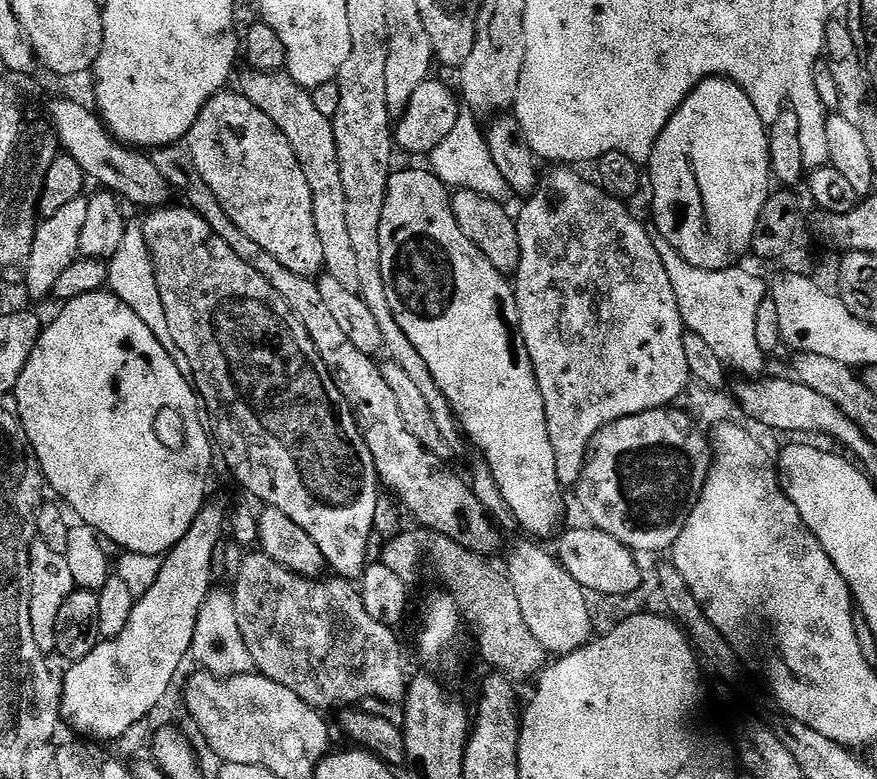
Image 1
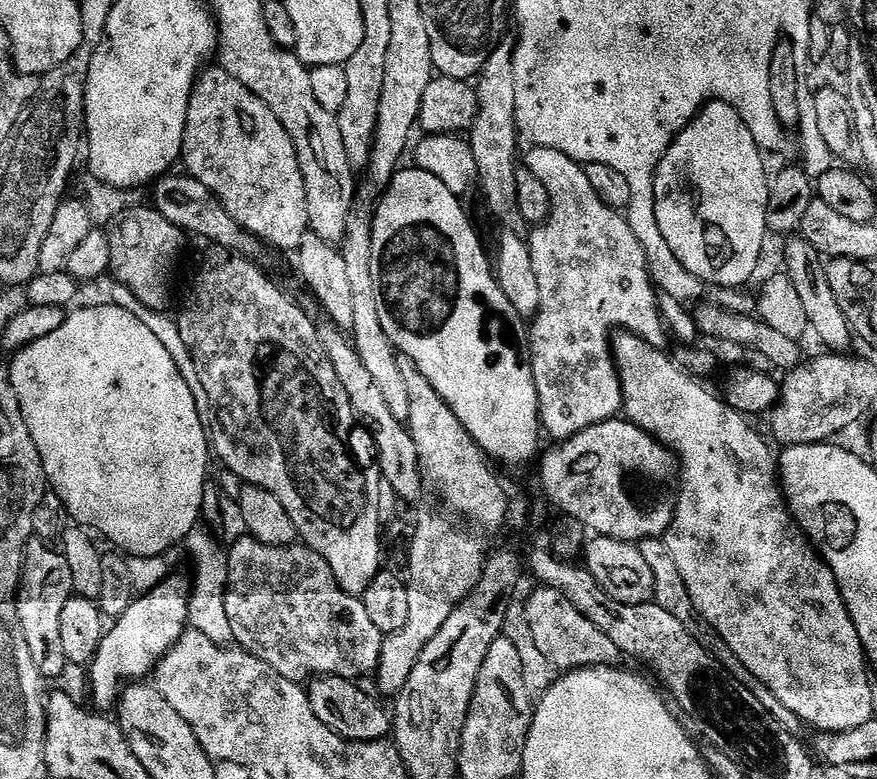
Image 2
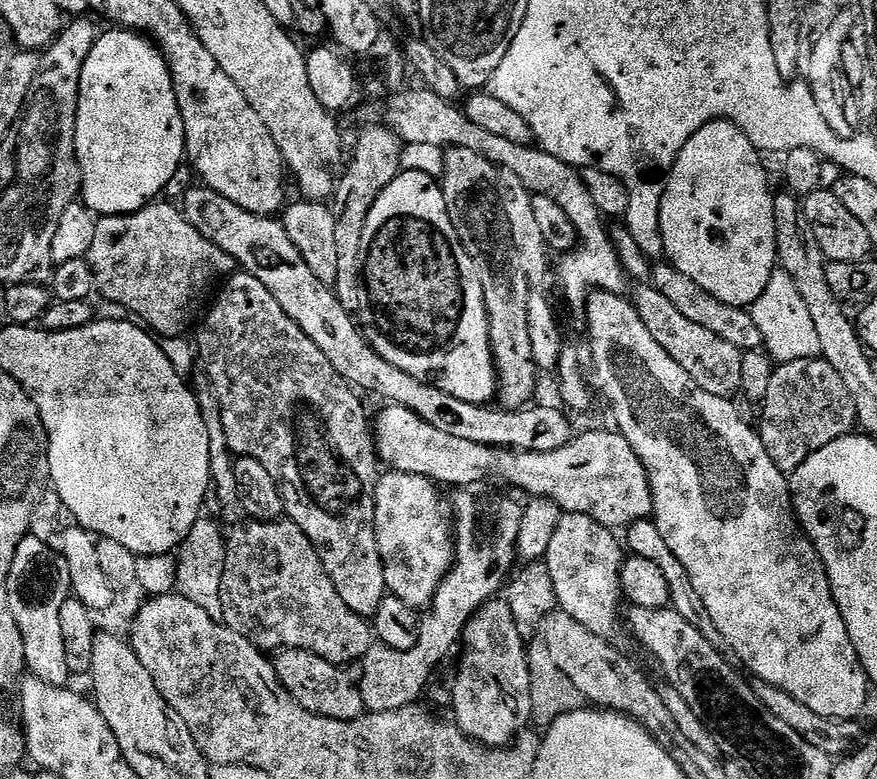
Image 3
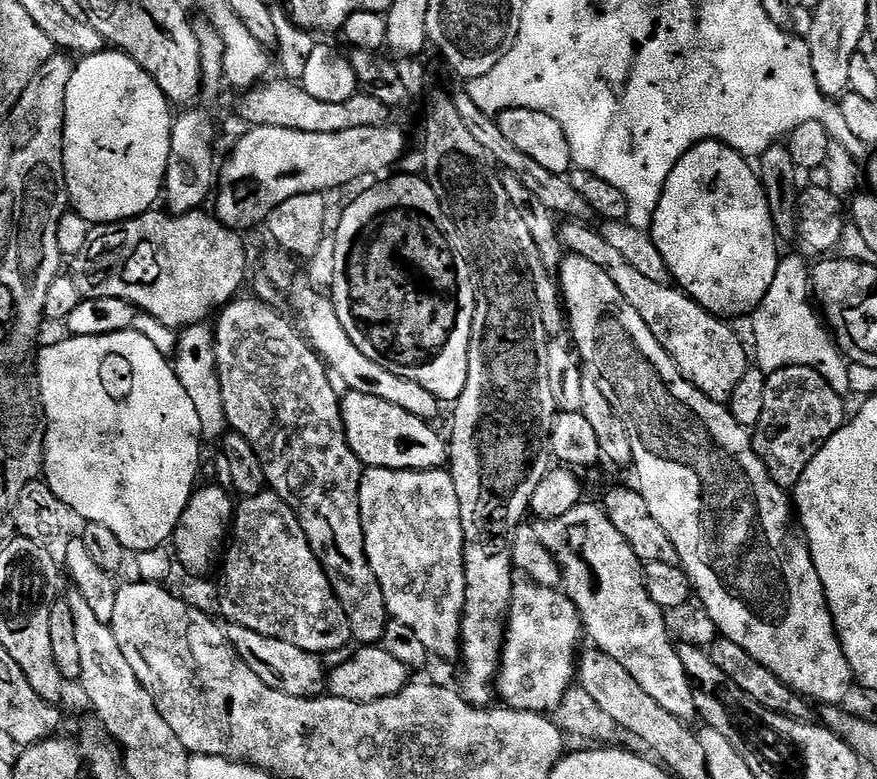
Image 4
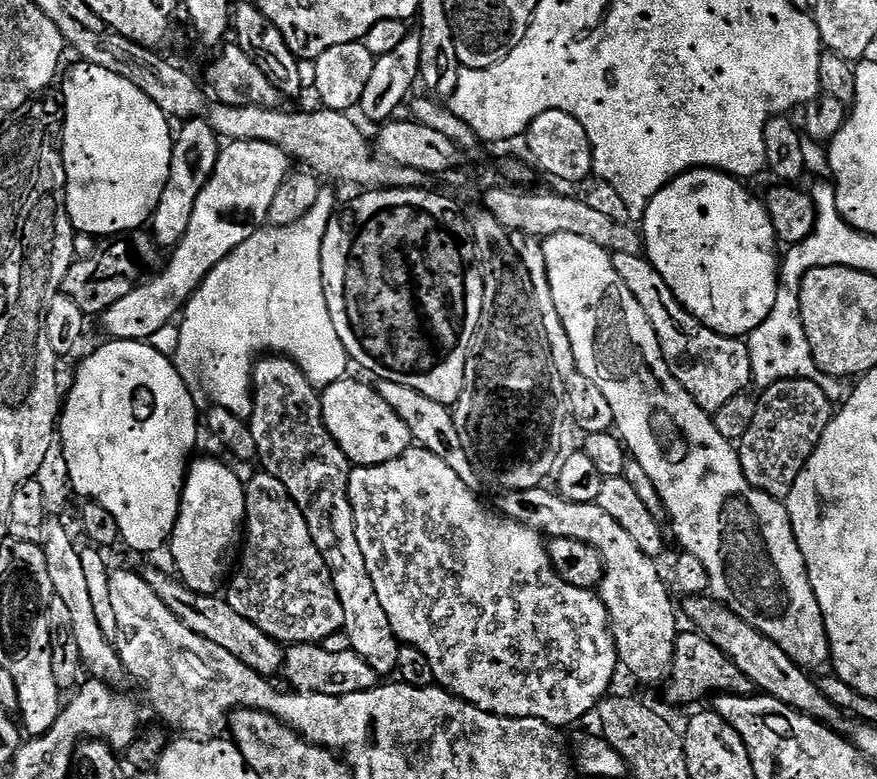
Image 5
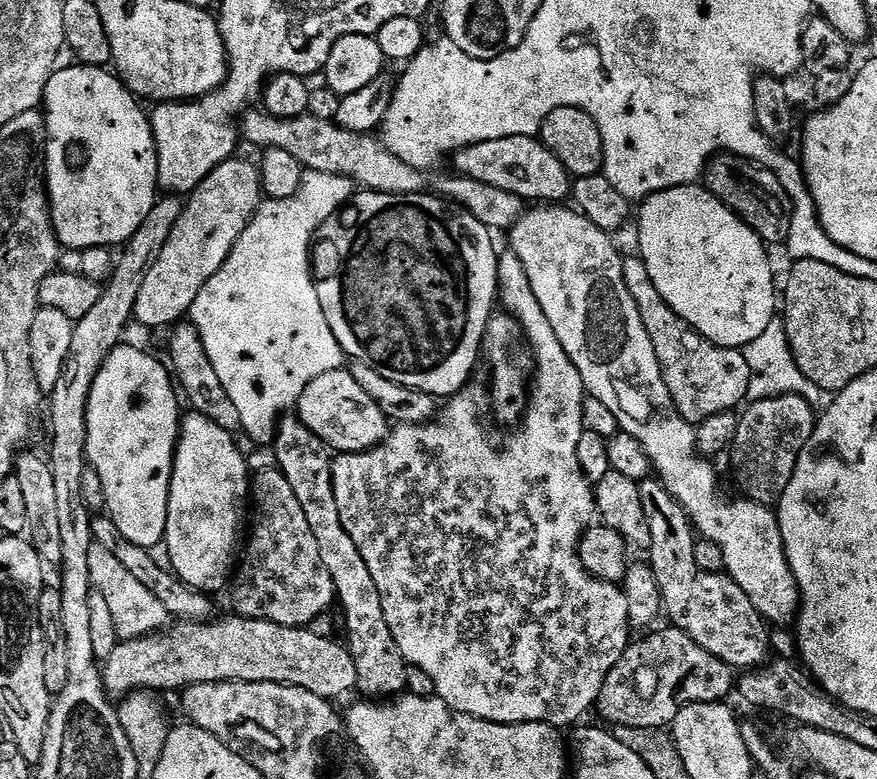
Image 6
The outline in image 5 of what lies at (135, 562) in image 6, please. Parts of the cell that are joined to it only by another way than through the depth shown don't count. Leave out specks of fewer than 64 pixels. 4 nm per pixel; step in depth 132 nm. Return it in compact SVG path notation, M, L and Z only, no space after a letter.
M149 565L143 569L144 581L162 602L166 603L166 608L184 626L200 634L207 641L214 642L224 650L234 654L244 665L250 666L256 673L265 678L272 678L272 675L279 675L284 667L283 647L272 640L264 631L259 630L252 622L243 618L221 595L202 595L190 590L187 586L174 577L171 573L158 570Z

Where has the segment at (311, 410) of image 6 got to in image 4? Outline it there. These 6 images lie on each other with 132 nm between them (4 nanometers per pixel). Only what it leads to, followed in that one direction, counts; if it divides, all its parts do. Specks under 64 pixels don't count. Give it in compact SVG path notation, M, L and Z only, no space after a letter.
M348 390L342 396L344 429L348 445L368 468L389 468L403 472L421 472L431 468L444 468L450 460L450 444L432 429L433 425L421 416L394 406L394 402L382 402L374 394Z

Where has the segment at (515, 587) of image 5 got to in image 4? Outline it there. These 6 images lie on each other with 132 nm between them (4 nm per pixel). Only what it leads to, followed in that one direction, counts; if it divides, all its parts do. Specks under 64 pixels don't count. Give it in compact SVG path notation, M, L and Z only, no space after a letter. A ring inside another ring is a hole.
M368 468L360 478L360 517L364 531L364 553L370 562L370 570L374 570L378 586L384 595L388 607L388 615L393 621L414 630L419 641L433 657L441 656L444 660L452 660L461 655L460 646L460 618L464 614L464 591L466 578L464 577L464 535L462 534L462 518L458 506L458 493L454 491L451 471L444 468L431 468L421 472L403 472L389 468ZM527 578L521 581L521 584L519 581L512 585L508 630L504 634L504 658L494 692L516 712L552 714L573 691L578 676L580 638L585 635L584 625L574 602L563 591L543 588Z

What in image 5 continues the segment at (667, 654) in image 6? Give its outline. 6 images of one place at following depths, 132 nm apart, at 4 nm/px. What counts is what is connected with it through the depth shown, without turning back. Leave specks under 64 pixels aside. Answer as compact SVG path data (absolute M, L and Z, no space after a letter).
M695 630L681 631L676 638L676 652L673 654L672 673L667 681L668 696L676 704L696 704L699 700L715 697L717 694L751 696L757 691L754 682L738 670L714 642Z

